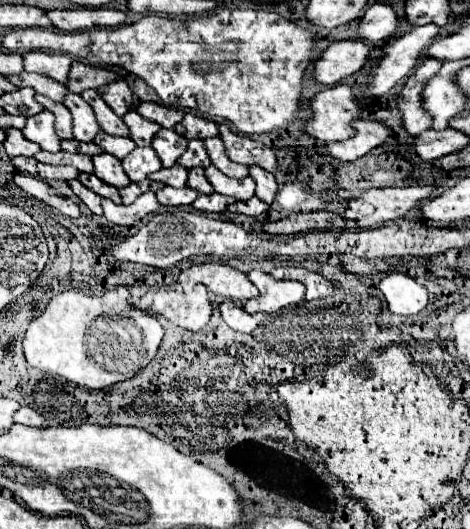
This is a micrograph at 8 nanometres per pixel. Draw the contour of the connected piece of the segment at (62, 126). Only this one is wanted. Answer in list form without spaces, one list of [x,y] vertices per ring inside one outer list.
[[[35,95],[37,103],[41,103],[45,109],[49,109],[53,115],[55,115],[55,129],[57,129],[57,135],[61,139],[71,139],[73,137],[73,117],[69,113],[69,109],[63,105],[63,103],[55,103],[43,95]]]

